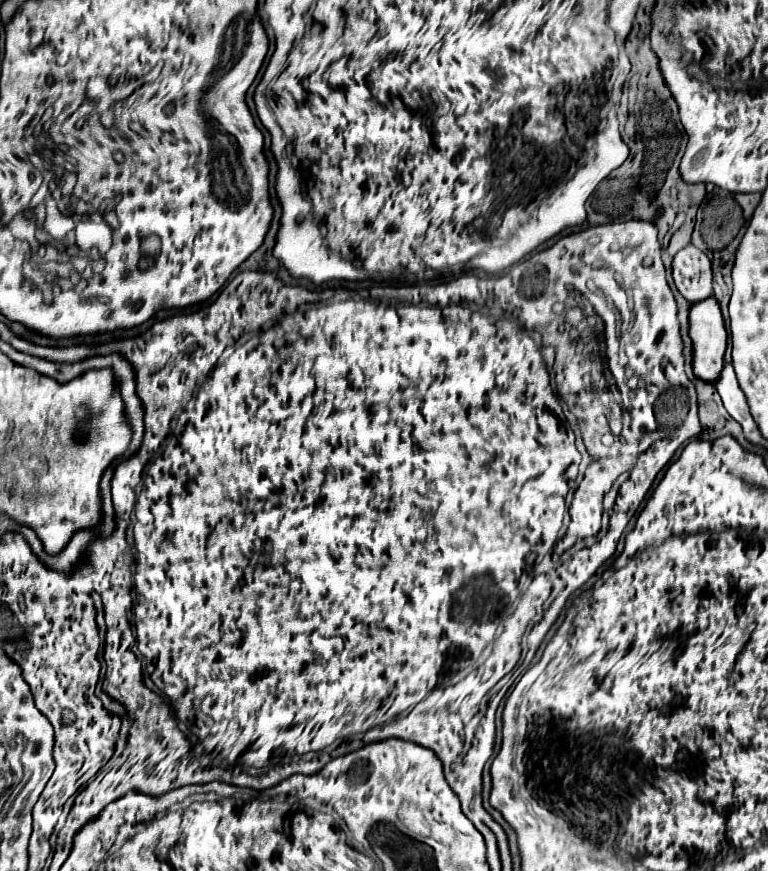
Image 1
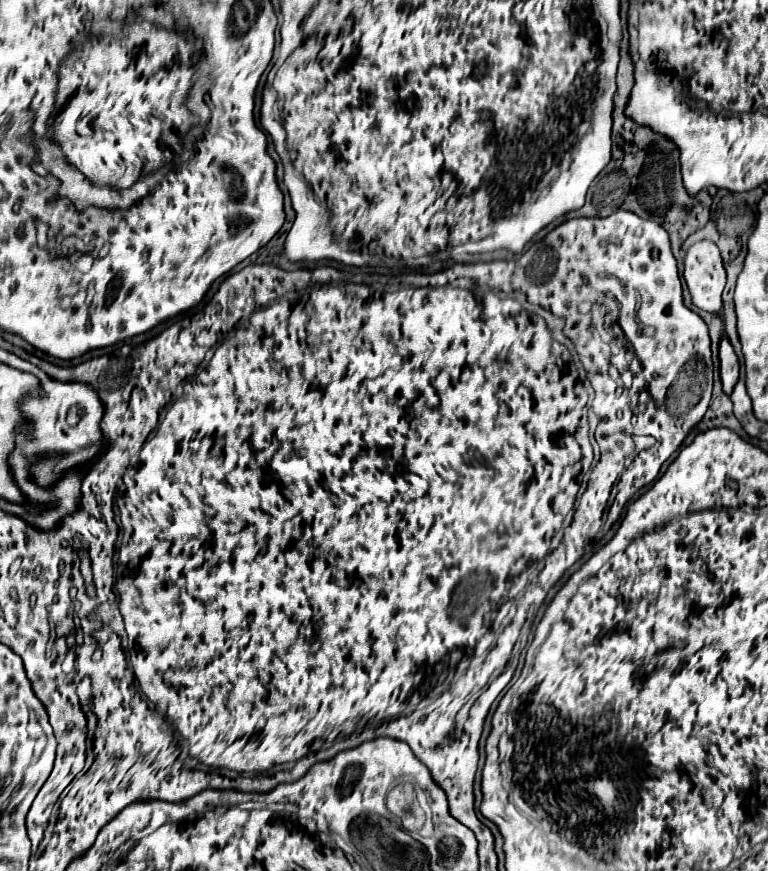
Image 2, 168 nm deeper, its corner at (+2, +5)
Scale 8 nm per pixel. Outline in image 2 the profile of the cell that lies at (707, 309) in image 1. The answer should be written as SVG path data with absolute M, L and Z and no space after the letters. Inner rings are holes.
M727 337L721 339L719 343L719 359L721 359L721 381L723 381L723 391L731 395L735 383L739 381L739 361L737 355L729 343Z

